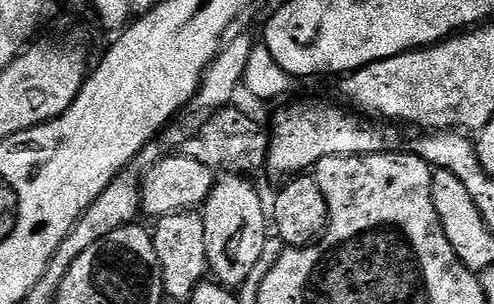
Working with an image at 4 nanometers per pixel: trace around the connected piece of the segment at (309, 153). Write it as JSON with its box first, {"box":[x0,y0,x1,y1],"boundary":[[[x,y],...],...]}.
{"box":[266,105,395,175],"boundary":[[[311,105],[308,109],[281,110],[276,115],[275,122],[269,125],[271,142],[266,168],[275,173],[303,175],[314,170],[316,163],[326,157],[386,153],[394,146],[391,145],[395,141],[395,133],[391,130],[394,128],[343,109],[338,109],[335,105]]]}

